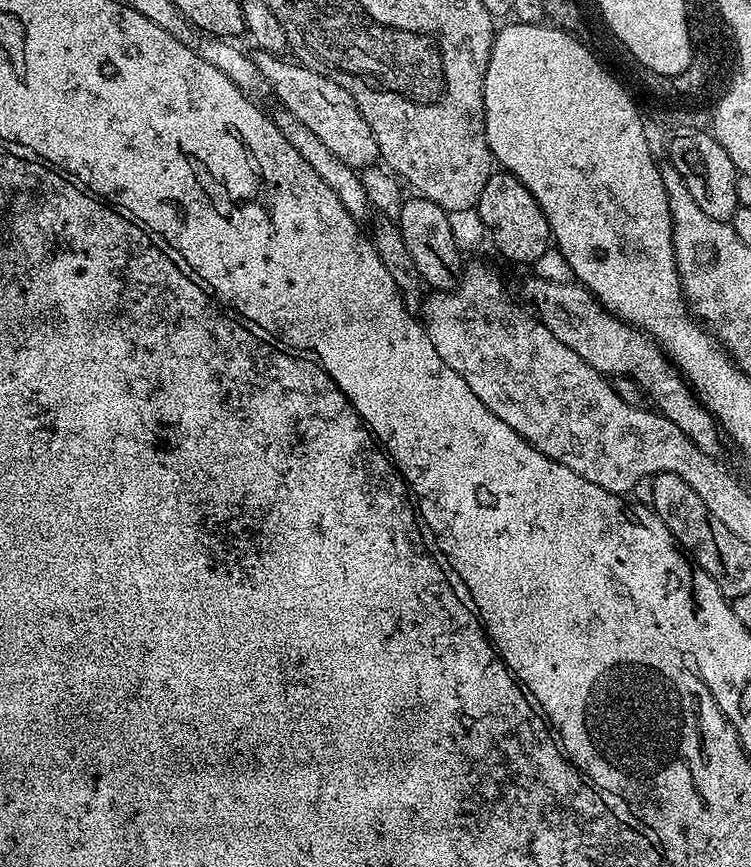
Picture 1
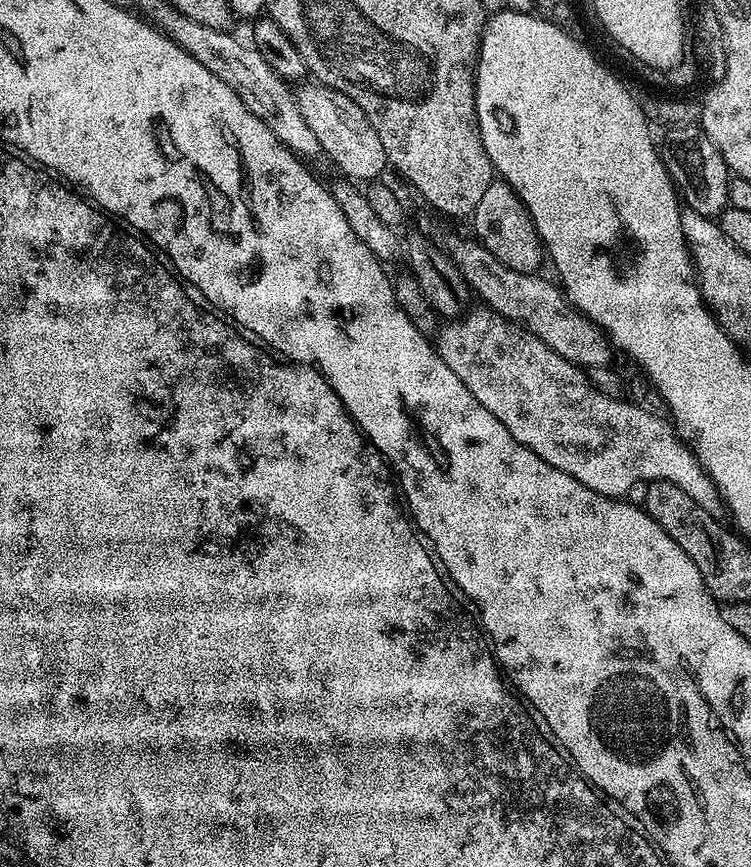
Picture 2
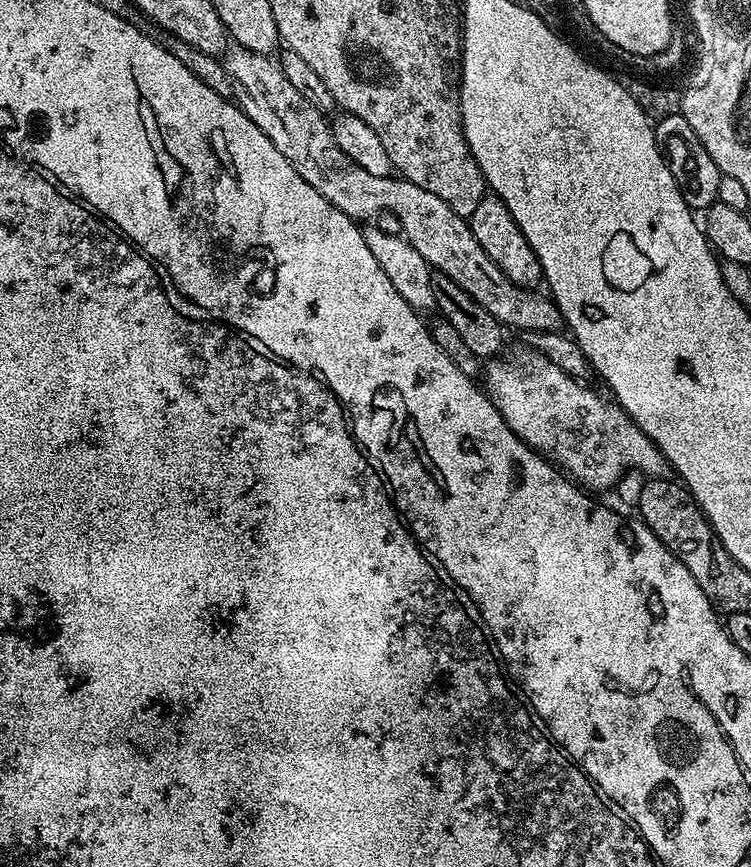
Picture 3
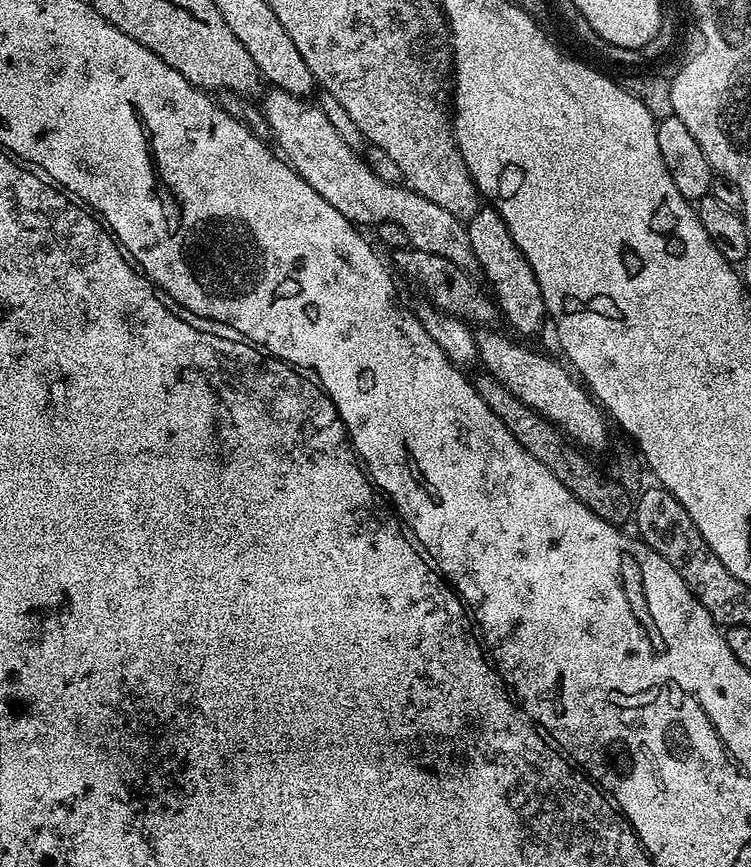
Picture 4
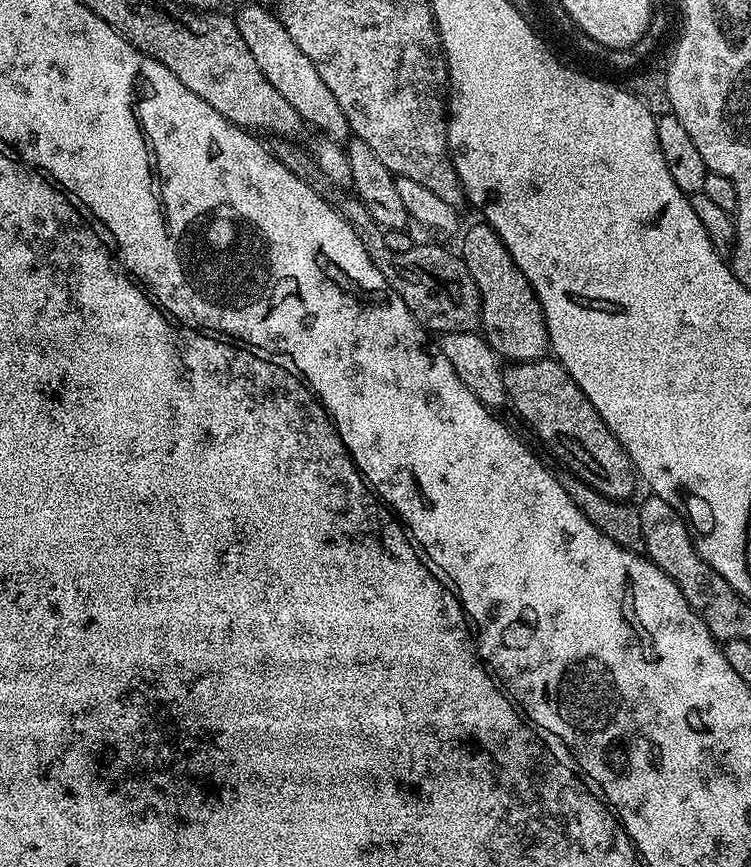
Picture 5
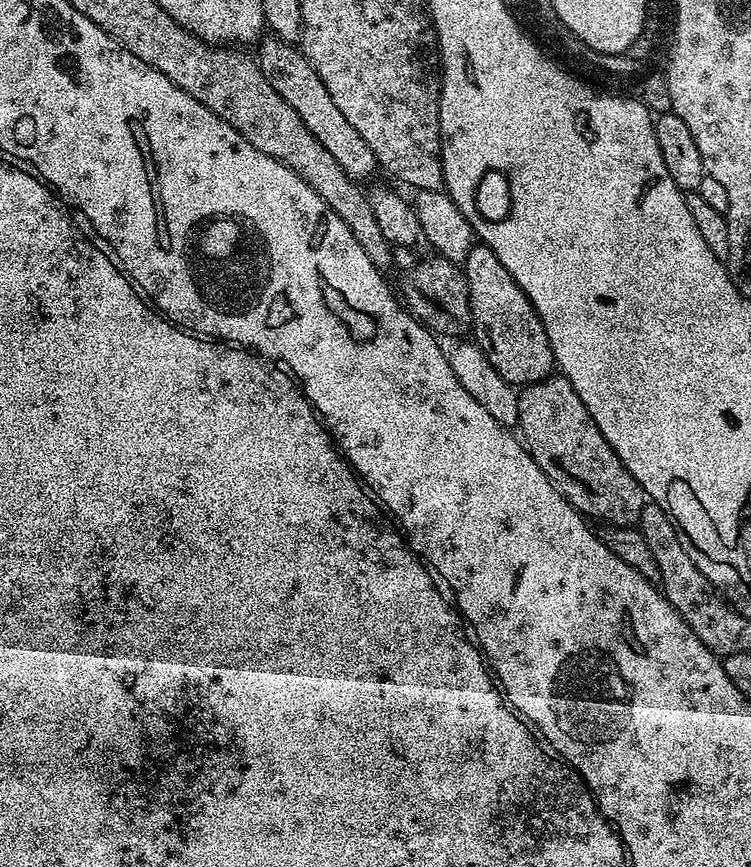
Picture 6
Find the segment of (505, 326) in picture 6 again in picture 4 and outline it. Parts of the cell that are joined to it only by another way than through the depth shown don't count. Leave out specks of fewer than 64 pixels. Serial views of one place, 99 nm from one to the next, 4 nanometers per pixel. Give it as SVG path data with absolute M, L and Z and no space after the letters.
M482 206L474 218L466 221L470 246L474 250L476 268L484 271L488 284L492 287L491 295L499 315L513 328L511 331L517 337L532 336L540 327L546 324L544 299L538 286L538 278L534 278L534 270L530 270L530 262L518 250L514 238L510 238L510 230L506 230L506 222L491 206Z

